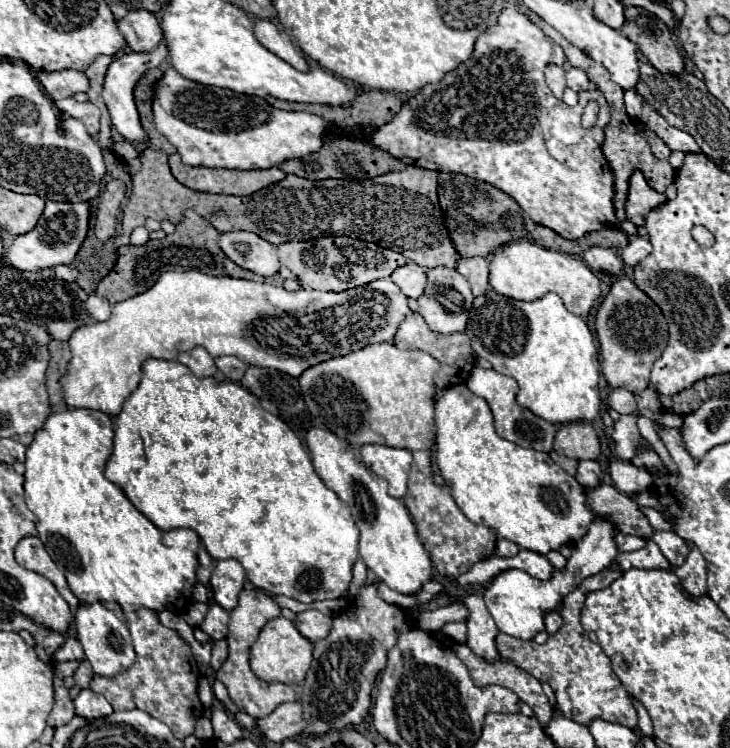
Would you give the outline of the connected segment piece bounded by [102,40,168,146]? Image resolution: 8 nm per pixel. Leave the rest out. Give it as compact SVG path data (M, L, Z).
M162 40L160 46L152 52L126 52L126 54L120 54L114 58L114 62L108 66L108 72L106 72L106 82L104 82L104 102L108 106L108 112L110 112L110 118L112 118L112 124L114 128L122 134L122 138L126 142L132 142L132 144L144 144L146 142L146 134L140 126L140 118L138 118L138 110L136 110L136 104L134 104L134 84L138 82L138 78L148 70L148 68L158 68L164 60L168 60L168 48L166 48L166 42Z

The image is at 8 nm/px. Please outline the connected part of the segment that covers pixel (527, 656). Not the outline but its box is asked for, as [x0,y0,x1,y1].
[496,566,636,728]

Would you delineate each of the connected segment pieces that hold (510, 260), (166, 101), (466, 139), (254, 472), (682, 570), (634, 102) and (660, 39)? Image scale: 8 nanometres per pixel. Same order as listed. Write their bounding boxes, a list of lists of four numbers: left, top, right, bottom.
[[490,238,600,316],[152,66,326,168],[368,8,616,240],[104,358,358,604],[676,546,706,596],[624,92,642,118],[620,6,684,74]]

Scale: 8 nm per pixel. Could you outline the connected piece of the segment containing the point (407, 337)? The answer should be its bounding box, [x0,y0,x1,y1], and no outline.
[394,312,476,388]

